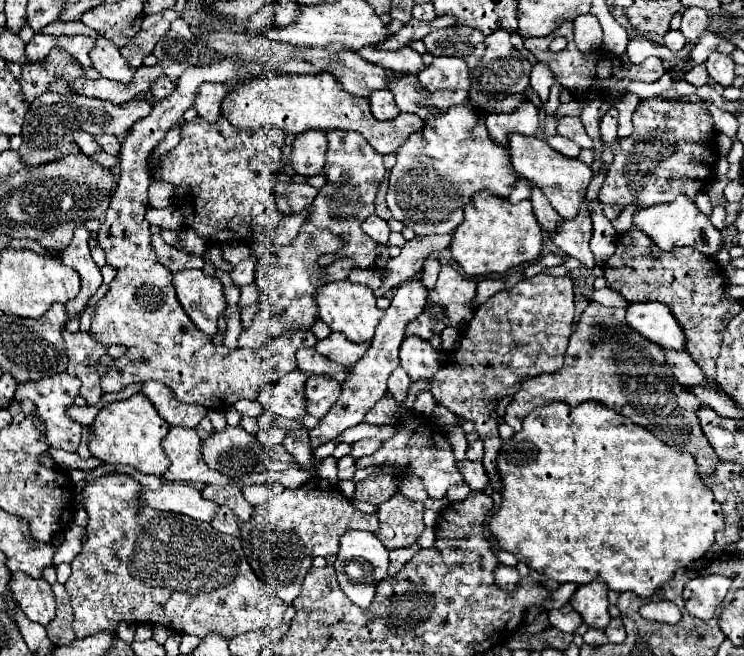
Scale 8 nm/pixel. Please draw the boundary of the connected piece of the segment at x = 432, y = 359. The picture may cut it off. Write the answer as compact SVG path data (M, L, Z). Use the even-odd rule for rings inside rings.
M408 335L400 345L400 365L406 369L412 381L420 377L430 379L440 369L438 357L440 349L416 335Z

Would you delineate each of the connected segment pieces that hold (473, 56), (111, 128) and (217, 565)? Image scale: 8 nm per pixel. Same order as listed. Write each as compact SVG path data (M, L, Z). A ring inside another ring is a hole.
M462 25L432 31L422 41L426 45L426 51L434 55L462 57L468 65L478 65L484 55L484 35Z
M48 91L44 95L36 97L36 101L32 101L28 113L24 115L24 125L22 125L24 143L18 151L28 165L50 163L50 161L62 159L70 153L78 153L78 145L72 139L74 131L80 129L92 136L109 133L109 135L120 137L128 131L128 127L136 119L146 117L150 111L152 111L152 105L142 99L132 99L122 105L110 105L108 101L98 101L98 99L90 99L84 95L64 96Z
M104 475L98 477L96 481L86 481L84 487L84 499L86 499L86 511L88 511L88 525L86 525L86 543L82 547L82 551L78 553L78 557L70 563L72 565L72 575L70 579L64 583L66 593L70 595L72 601L72 609L74 609L74 633L76 639L84 639L88 635L100 633L100 631L114 631L118 621L126 621L132 625L138 623L150 623L150 625L164 625L170 627L176 633L188 633L188 635L196 635L196 637L206 637L212 631L220 631L226 637L236 637L240 633L246 631L256 631L256 629L264 629L264 627L278 627L282 623L286 605L284 601L280 601L280 597L276 597L276 593L272 593L272 589L268 589L252 571L252 567L248 565L244 553L242 553L242 545L238 537L226 535L216 531L210 523L202 523L196 521L192 517L184 517L180 513L156 513L156 509L148 509L144 505L140 505L140 489L142 485L136 483L130 475Z

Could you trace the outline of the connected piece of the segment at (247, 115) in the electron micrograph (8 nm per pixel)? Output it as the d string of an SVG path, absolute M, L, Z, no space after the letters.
M330 73L256 77L234 89L224 99L222 115L240 129L258 129L270 125L282 129L290 137L306 133L308 129L358 131L382 155L396 153L396 149L408 141L410 133L424 129L424 121L412 113L400 113L394 121L376 121L376 117L372 117L368 99L344 91Z

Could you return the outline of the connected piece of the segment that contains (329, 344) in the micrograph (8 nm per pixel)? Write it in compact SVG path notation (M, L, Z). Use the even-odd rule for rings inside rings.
M330 333L326 339L316 341L314 349L318 353L324 353L324 357L328 357L334 363L340 363L344 367L354 365L366 351L368 351L370 343L352 343L344 337L344 333Z

